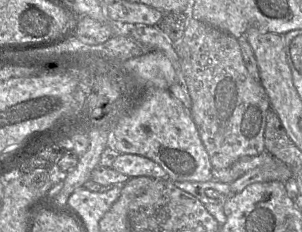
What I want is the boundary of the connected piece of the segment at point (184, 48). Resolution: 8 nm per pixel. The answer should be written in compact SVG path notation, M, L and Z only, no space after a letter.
M188 18L182 39L175 44L188 91L192 100L190 114L215 169L225 169L244 156L257 156L265 149L264 131L270 101L260 81L255 80L245 67L237 38L211 25Z

